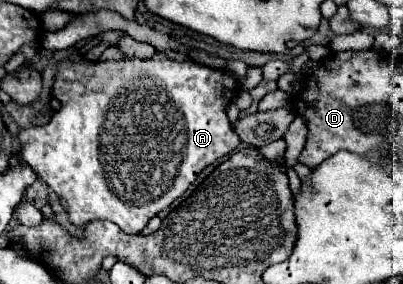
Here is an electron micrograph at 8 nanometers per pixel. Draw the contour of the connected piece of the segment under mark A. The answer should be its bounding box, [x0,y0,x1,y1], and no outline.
[18,52,240,234]

